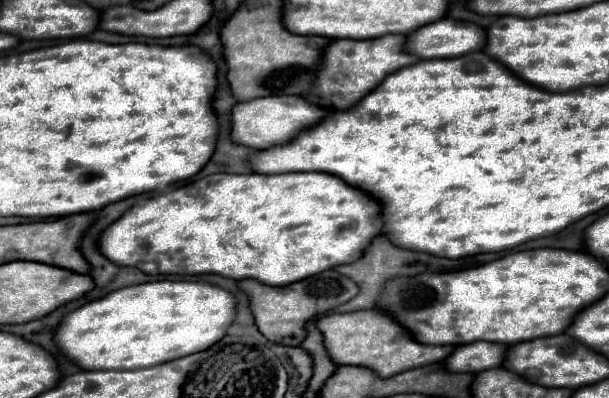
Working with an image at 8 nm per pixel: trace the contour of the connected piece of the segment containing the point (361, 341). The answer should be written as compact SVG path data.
M359 310L351 314L329 314L317 320L317 328L323 334L323 346L337 366L363 366L373 370L379 378L389 378L393 374L427 366L439 360L445 360L453 346L421 346L417 344L411 334L381 314L379 310Z

